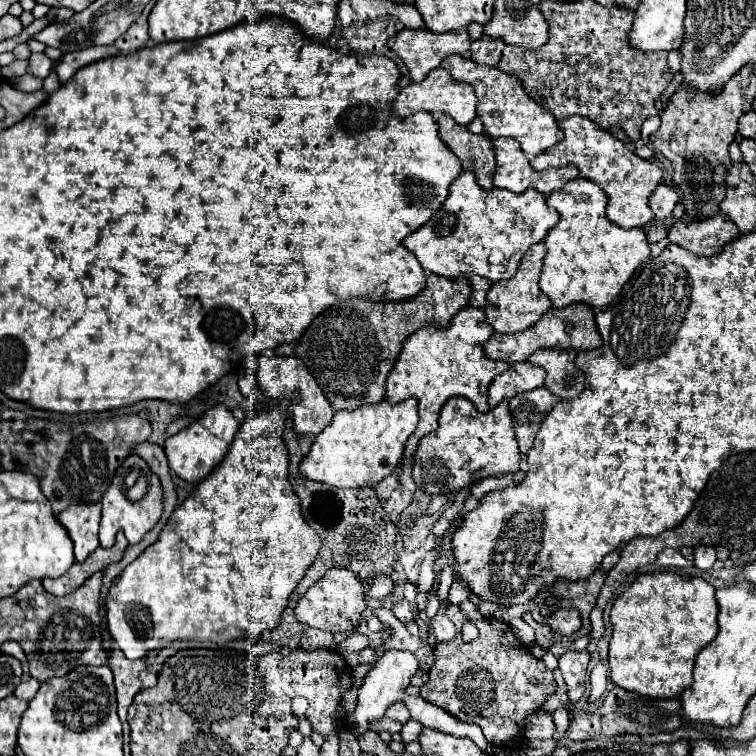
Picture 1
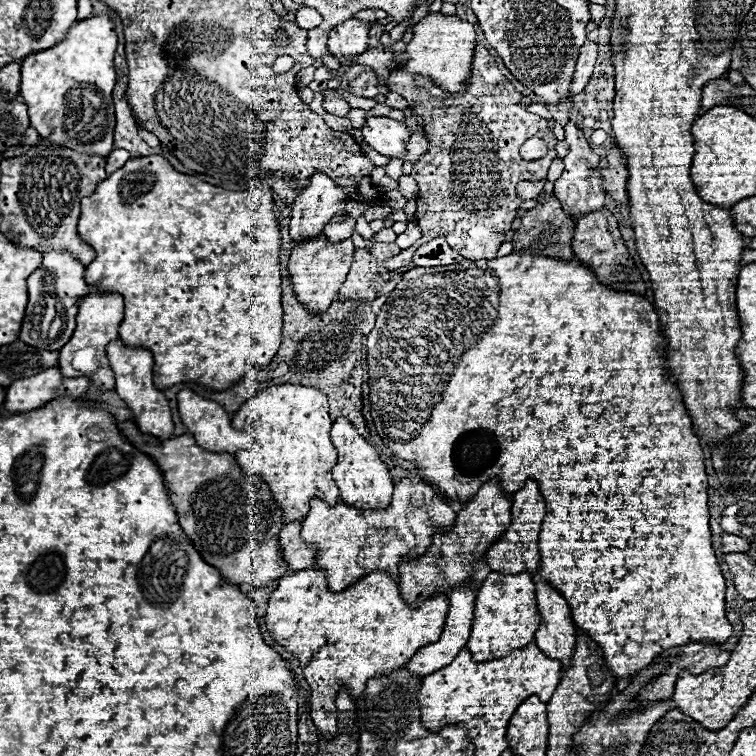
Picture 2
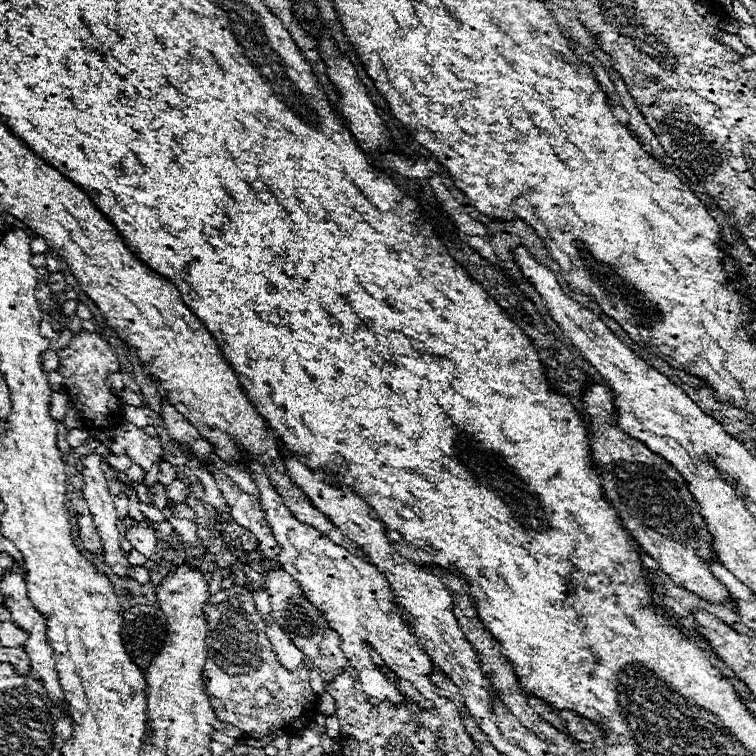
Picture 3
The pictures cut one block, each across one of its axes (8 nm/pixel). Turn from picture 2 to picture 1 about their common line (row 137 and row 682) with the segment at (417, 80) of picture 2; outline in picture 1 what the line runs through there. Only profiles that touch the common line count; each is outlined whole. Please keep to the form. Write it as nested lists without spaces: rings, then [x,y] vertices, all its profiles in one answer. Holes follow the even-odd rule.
[[[450,606],[446,616],[458,628],[458,636],[450,642],[436,644],[436,662],[428,672],[428,682],[422,686],[420,696],[464,722],[478,724],[486,740],[496,746],[508,744],[512,738],[522,740],[526,716],[540,710],[542,702],[556,688],[552,672],[540,658],[528,654],[526,646],[514,636],[506,622],[494,618],[476,620],[474,624],[480,630],[480,638],[464,644],[460,640],[460,626],[464,616],[460,614],[458,606]],[[532,680],[538,680],[538,684],[532,684]]]

